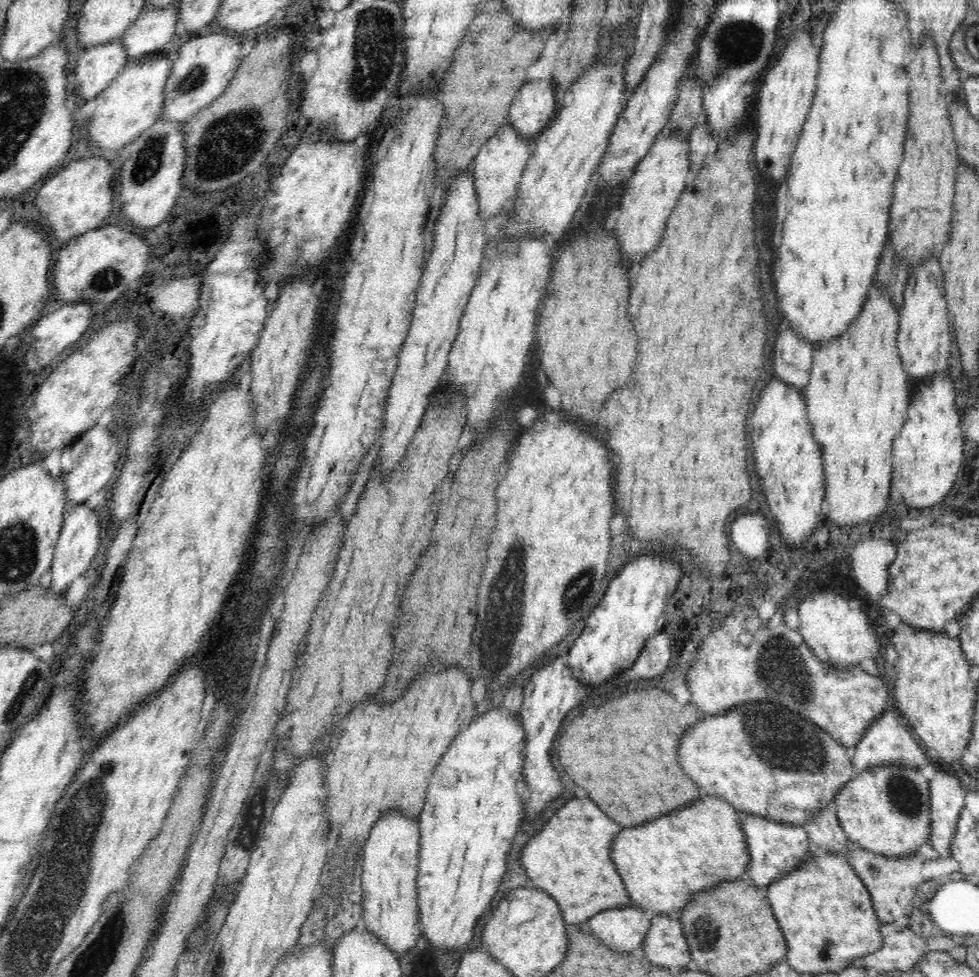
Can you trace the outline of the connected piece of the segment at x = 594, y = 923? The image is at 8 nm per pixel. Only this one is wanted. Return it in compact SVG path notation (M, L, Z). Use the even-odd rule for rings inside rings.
M624 905L595 915L586 927L596 932L602 942L619 953L645 958L643 942L653 914L636 905Z

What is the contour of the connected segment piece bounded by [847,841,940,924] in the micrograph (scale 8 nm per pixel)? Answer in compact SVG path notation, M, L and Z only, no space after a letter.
M849 842L847 860L855 873L862 879L866 888L871 894L873 907L877 917L882 923L903 922L912 912L912 898L916 896L916 886L920 886L925 882L920 871L923 863L930 859L938 859L940 855L934 851L930 844L922 846L920 852L914 852L910 856L904 858L888 858L882 854L874 854L864 848L860 848L858 844Z

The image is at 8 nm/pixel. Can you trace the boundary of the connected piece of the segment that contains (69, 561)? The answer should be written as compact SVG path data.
M84 502L72 506L68 516L64 518L60 536L55 546L53 561L50 572L52 572L52 583L49 586L54 594L66 593L70 584L78 576L88 574L88 569L92 566L92 560L98 552L100 546L100 525L98 524L98 513L86 507Z

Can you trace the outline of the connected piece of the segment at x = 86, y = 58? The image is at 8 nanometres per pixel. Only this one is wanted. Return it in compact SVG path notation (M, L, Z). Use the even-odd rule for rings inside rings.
M116 38L106 44L86 49L70 72L70 88L80 100L92 100L106 90L125 69L128 60L122 43Z

